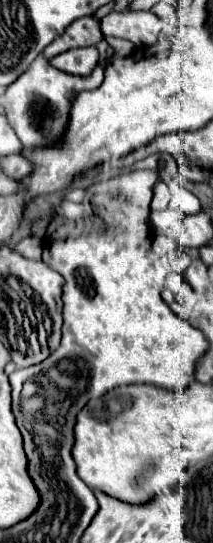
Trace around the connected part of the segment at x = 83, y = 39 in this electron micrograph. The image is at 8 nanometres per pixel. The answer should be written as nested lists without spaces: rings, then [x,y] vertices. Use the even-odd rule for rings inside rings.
[[[83,17],[79,21],[73,21],[63,35],[59,35],[45,51],[43,57],[51,59],[63,51],[69,49],[77,49],[77,47],[91,47],[97,45],[101,41],[101,33],[99,33],[99,21],[95,21],[93,17]]]

